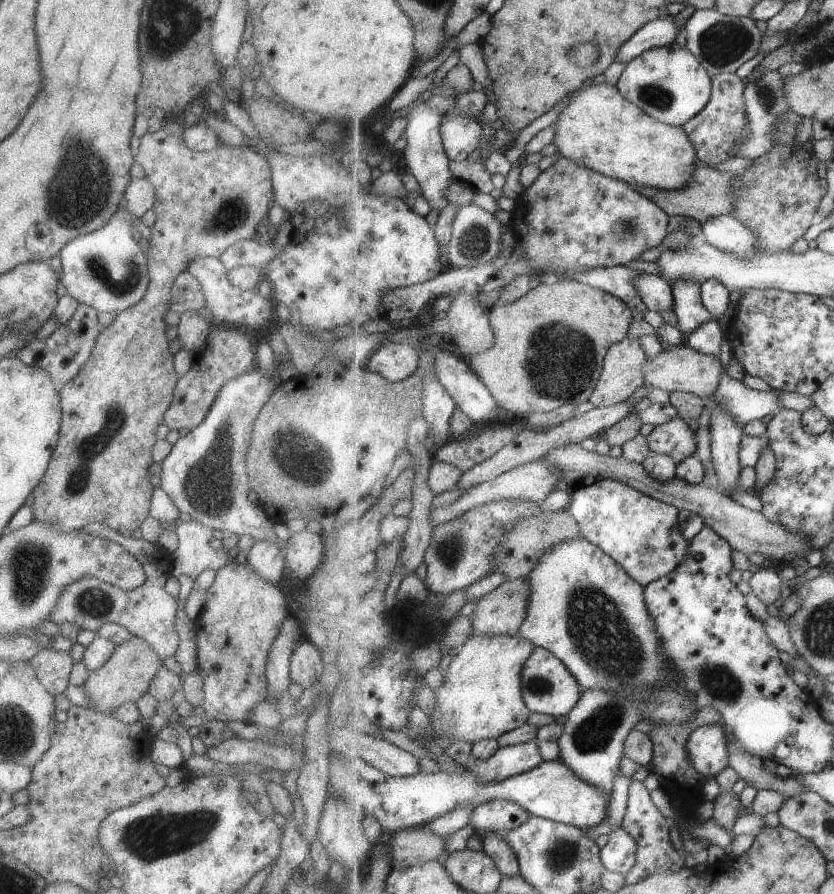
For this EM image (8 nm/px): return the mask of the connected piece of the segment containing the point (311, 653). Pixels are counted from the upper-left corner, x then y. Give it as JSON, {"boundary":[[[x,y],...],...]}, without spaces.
{"boundary":[[[302,641],[292,653],[289,664],[291,683],[304,689],[319,682],[326,670],[326,657],[312,641]]]}

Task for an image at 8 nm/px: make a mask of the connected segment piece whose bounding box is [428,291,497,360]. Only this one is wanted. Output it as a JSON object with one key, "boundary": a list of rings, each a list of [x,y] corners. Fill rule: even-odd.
{"boundary":[[[462,291],[455,296],[447,316],[444,319],[438,318],[428,330],[428,336],[437,332],[453,336],[463,358],[467,360],[490,350],[497,341],[490,310],[482,308],[477,296]]]}

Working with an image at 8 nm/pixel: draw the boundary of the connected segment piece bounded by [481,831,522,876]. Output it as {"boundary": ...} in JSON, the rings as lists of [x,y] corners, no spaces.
{"boundary":[[[492,831],[486,836],[484,834],[481,836],[485,838],[485,841],[482,842],[484,850],[496,859],[504,876],[518,876],[518,874],[522,876],[519,856],[513,849],[511,842],[505,839],[504,834]]]}

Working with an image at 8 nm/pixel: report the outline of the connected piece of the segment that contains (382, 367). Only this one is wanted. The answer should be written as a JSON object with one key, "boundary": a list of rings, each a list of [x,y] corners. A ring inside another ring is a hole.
{"boundary":[[[384,341],[370,360],[370,370],[380,372],[383,378],[394,383],[414,376],[421,365],[418,344],[407,345]]]}

